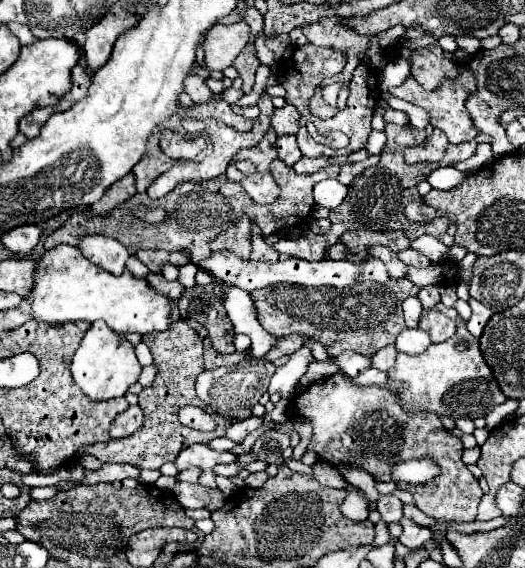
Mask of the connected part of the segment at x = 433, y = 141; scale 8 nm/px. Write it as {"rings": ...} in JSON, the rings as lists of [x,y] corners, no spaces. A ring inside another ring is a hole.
{"rings":[[[435,128],[431,138],[419,146],[419,148],[407,148],[405,150],[405,162],[414,164],[416,162],[437,162],[443,158],[445,150],[449,148],[447,136]]]}

